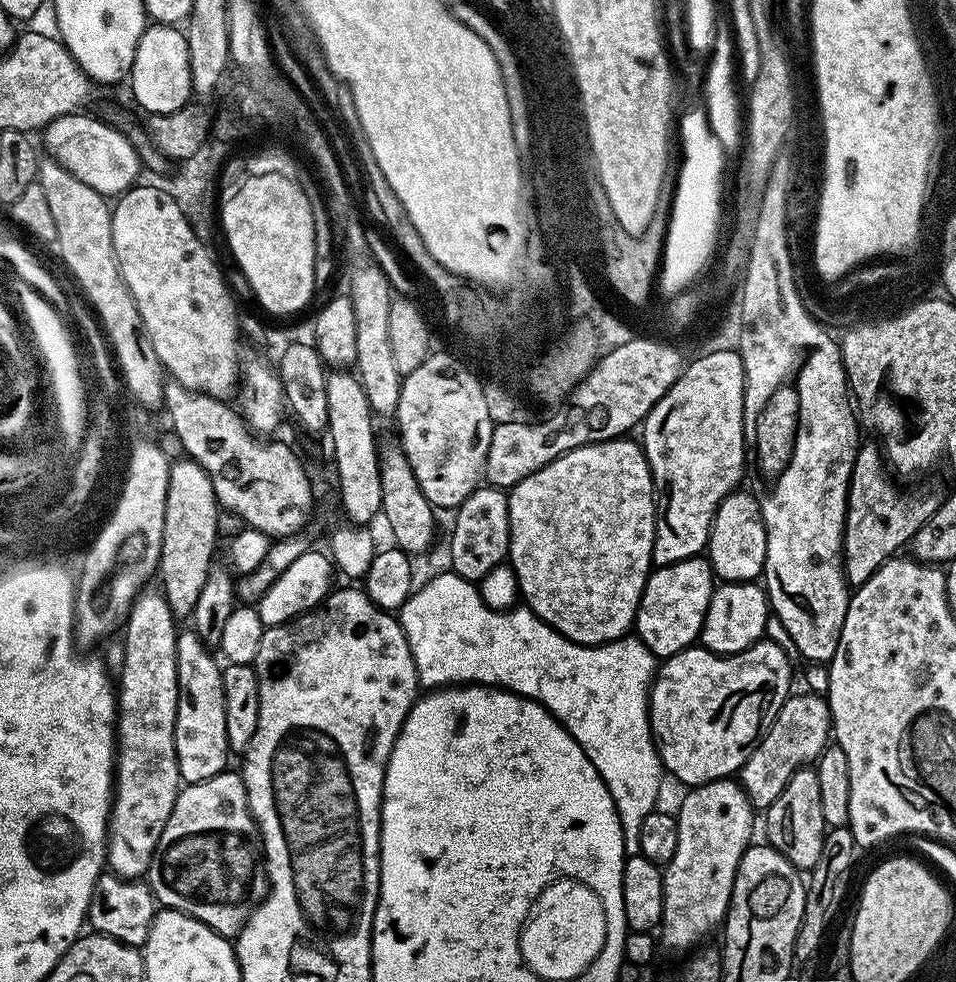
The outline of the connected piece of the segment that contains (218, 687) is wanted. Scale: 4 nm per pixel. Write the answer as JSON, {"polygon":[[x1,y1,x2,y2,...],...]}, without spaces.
{"polygon":[[187,630,187,632,181,631,179,633,179,636,177,638,177,688,178,688,178,702,177,702,177,721,174,722,174,746,177,750,177,764,178,764,178,770,180,771,180,779,183,781,184,784,197,784,198,782,202,782,206,778,214,778,217,776,218,773,225,771,229,767,228,764,228,756,230,757,230,749,228,747,228,739,226,738,226,698,224,697,224,687,222,686,222,664,219,660,216,661,214,657,212,657,212,654,214,654,213,649,211,647,208,647,204,644,202,638,199,637,199,634,193,630]]}

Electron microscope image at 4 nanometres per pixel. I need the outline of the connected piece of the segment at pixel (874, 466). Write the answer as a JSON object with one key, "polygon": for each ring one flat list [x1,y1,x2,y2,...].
{"polygon":[[864,442,857,448,848,487,842,555,844,579,852,586,866,582,866,578,873,576,887,560,893,559,903,549,900,547,911,542,918,530,922,530,922,526,926,526,928,519,940,509,939,495,911,496,908,492,899,492,883,451,872,444]]}

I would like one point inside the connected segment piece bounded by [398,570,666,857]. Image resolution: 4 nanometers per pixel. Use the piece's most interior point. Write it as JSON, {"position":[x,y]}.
{"position":[599,693]}

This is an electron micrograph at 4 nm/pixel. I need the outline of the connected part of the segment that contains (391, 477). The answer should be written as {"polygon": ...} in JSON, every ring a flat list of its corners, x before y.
{"polygon":[[392,442,379,449,380,477,382,478,382,520,388,523,392,531,395,547,409,554,424,552,432,544,436,536,436,516,432,504,422,494,422,486,418,486,418,478,414,478,414,470,410,470,410,462,399,443]]}

